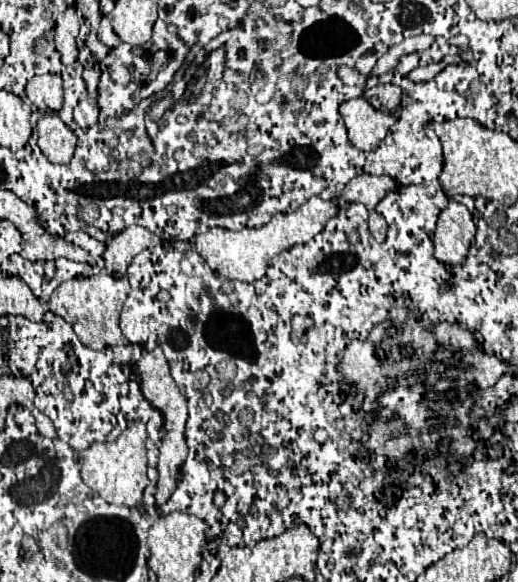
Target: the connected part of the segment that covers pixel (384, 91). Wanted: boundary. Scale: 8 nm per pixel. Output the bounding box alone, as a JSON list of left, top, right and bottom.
[363,83,402,109]

